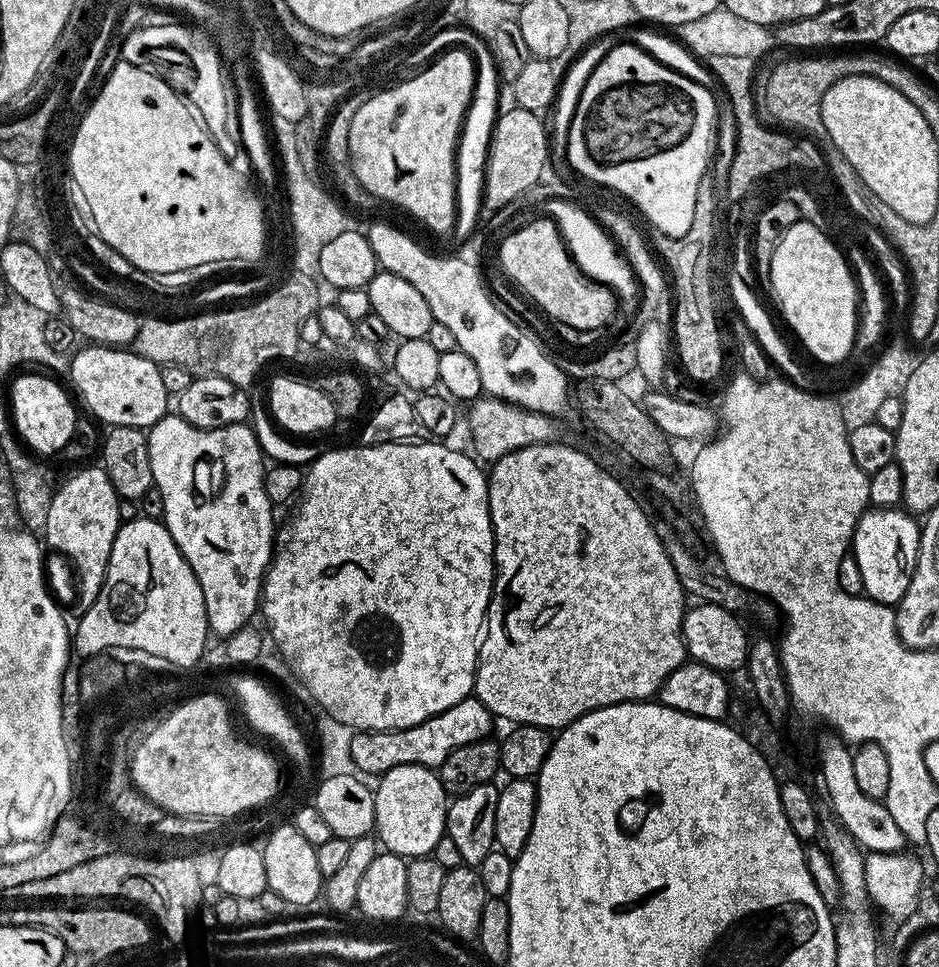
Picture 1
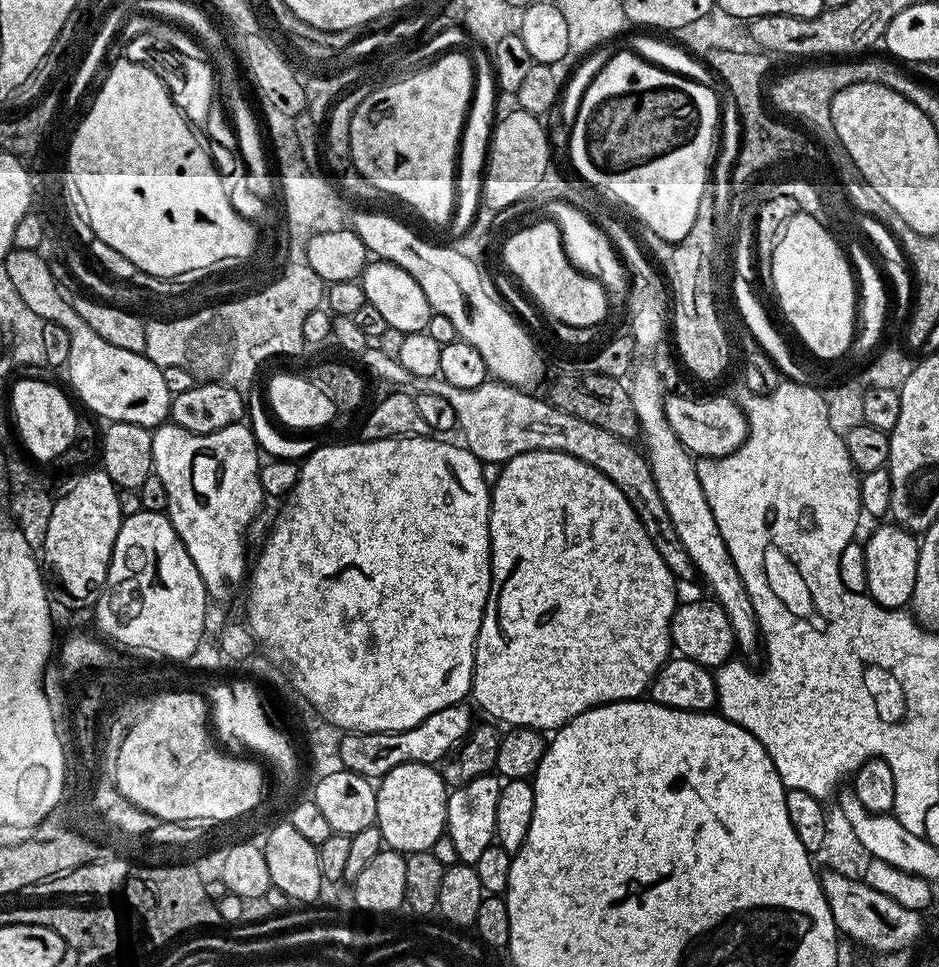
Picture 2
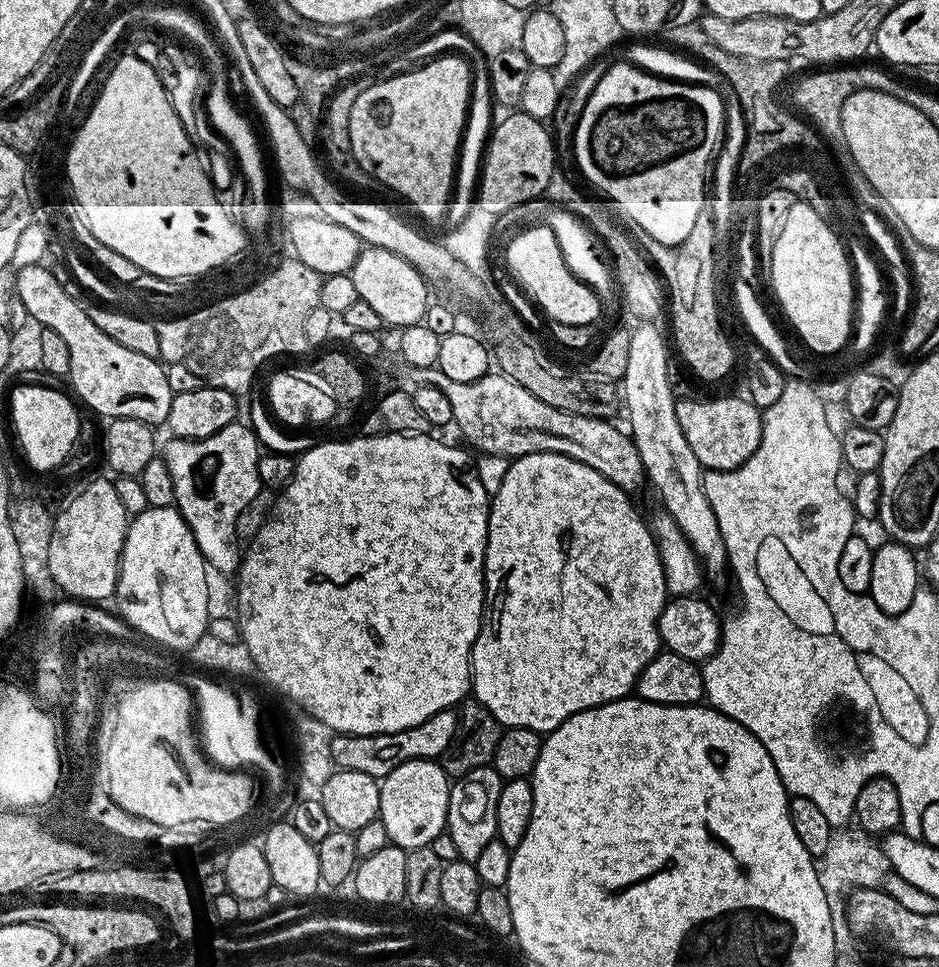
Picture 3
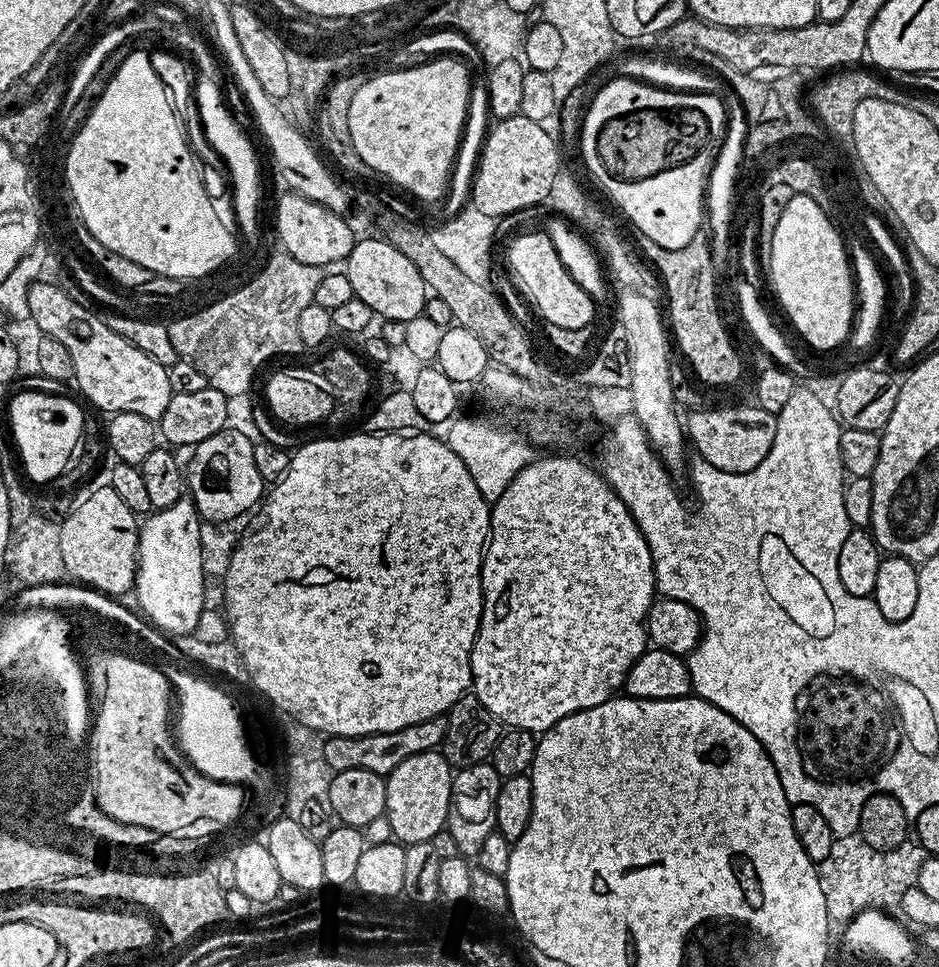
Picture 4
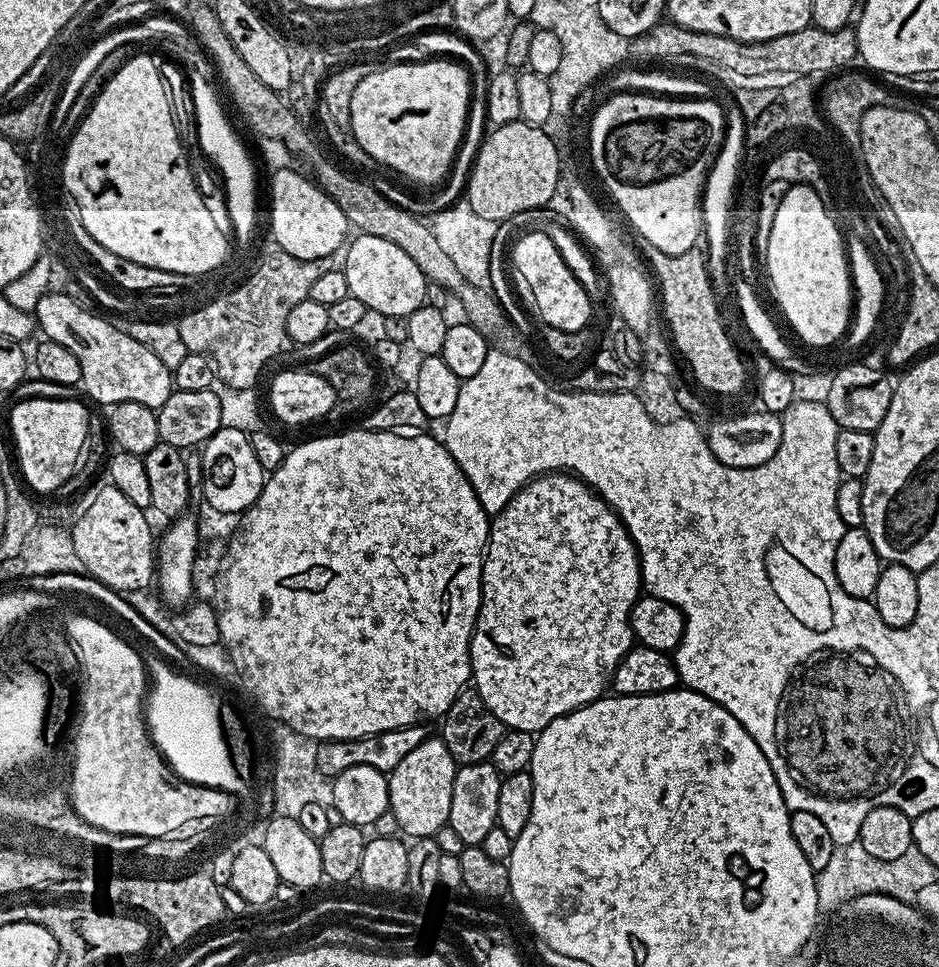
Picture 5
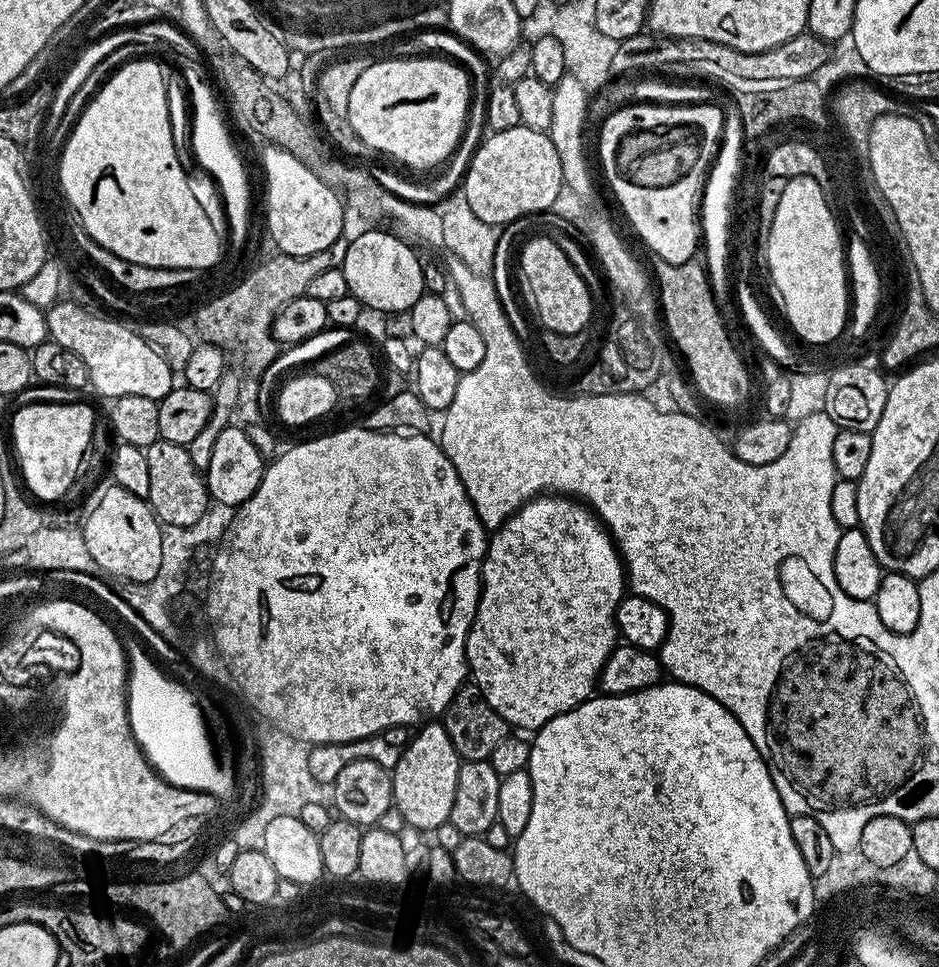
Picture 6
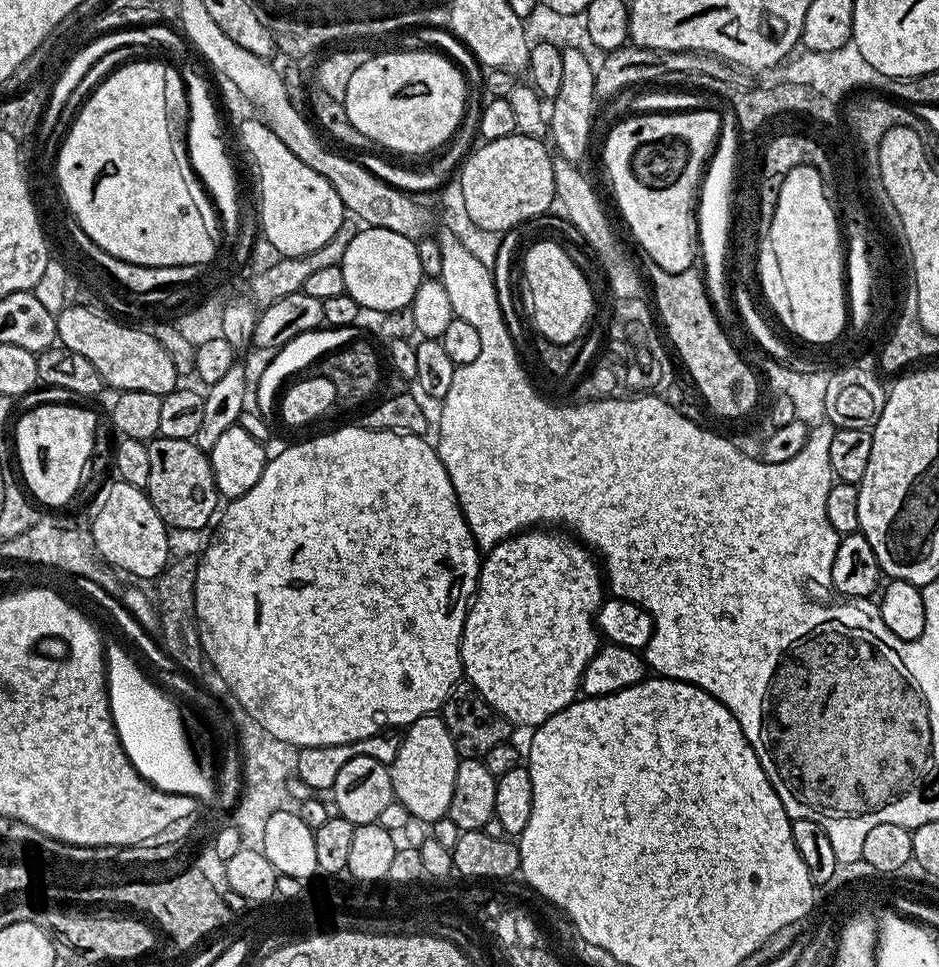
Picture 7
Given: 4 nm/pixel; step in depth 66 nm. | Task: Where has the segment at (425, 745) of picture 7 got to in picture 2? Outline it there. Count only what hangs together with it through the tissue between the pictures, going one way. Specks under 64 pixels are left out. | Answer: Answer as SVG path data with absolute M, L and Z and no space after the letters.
M431 764L394 766L394 770L379 777L375 825L380 829L385 845L393 852L405 854L431 850L434 842L446 832L448 794L443 778Z

